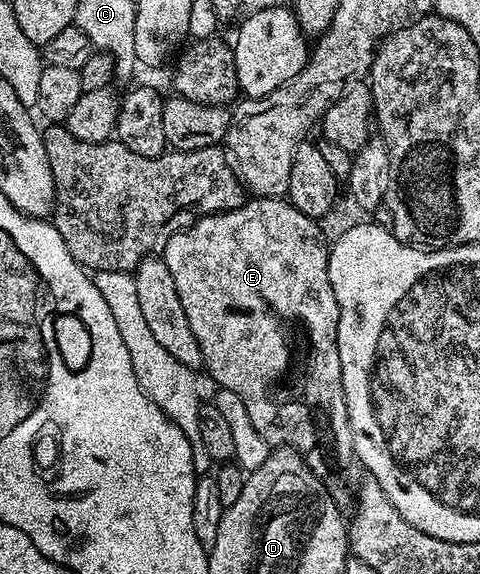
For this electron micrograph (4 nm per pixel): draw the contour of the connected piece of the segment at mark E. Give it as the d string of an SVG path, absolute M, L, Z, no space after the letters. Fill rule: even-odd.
M255 196L243 201L237 208L226 210L223 214L207 214L203 218L198 218L188 230L177 232L163 245L161 257L169 268L169 273L173 275L173 284L177 284L177 296L181 296L181 308L185 308L189 328L193 328L193 336L197 336L197 344L201 344L202 369L211 373L216 387L241 396L241 404L245 404L249 420L253 420L253 428L261 432L273 430L281 433L281 436L274 438L274 445L291 446L298 451L310 470L326 481L327 490L331 493L331 499L337 504L337 508L347 512L355 505L357 483L361 474L357 469L355 445L351 439L351 425L344 400L344 382L341 380L340 353L337 352L335 329L339 327L339 305L333 292L333 284L329 284L327 263L329 246L326 241L323 243L323 234L319 231L319 226L320 223L316 219L305 216L305 212L297 212L297 208L293 208L293 204L286 197ZM291 322L303 322L303 326L291 326Z

